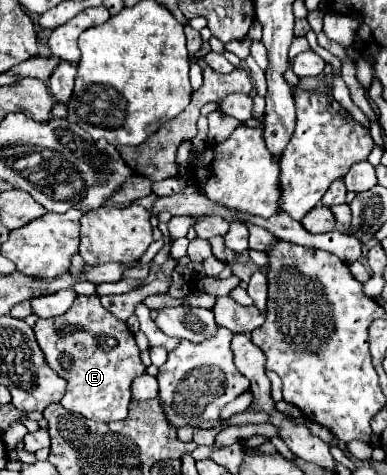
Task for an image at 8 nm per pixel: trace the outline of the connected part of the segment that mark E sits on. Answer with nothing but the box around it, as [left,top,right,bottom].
[35,295,145,421]

